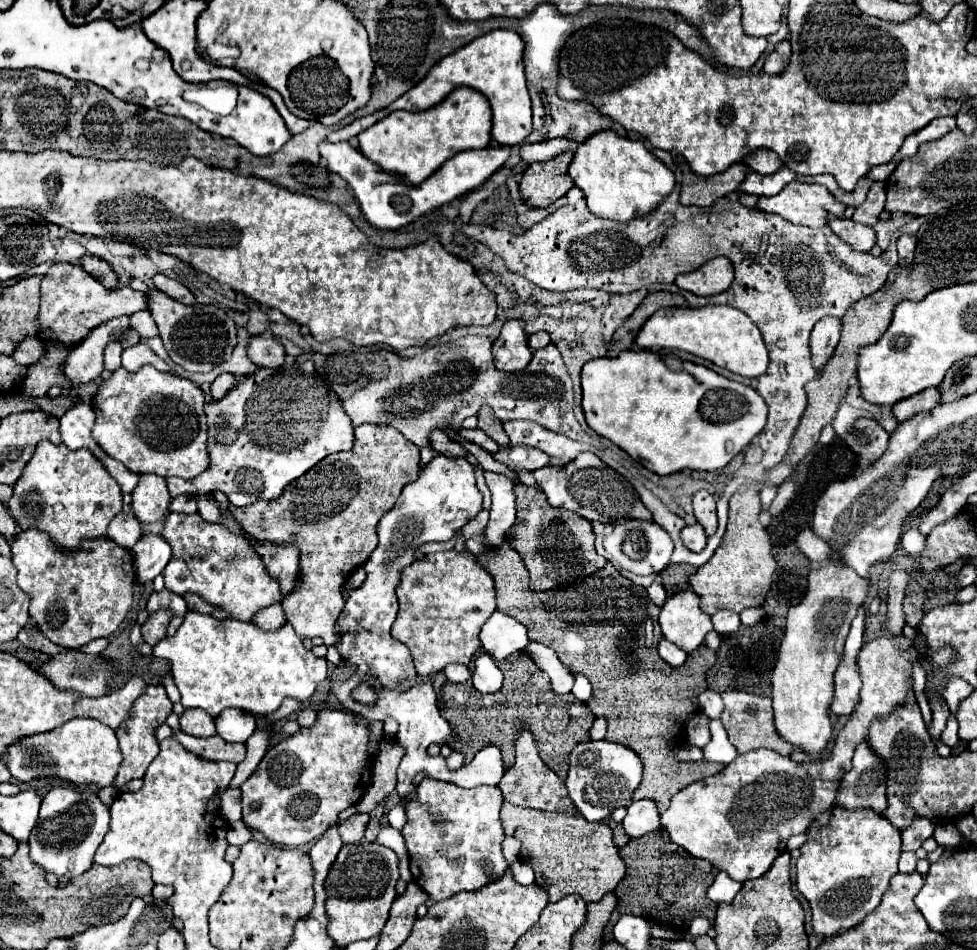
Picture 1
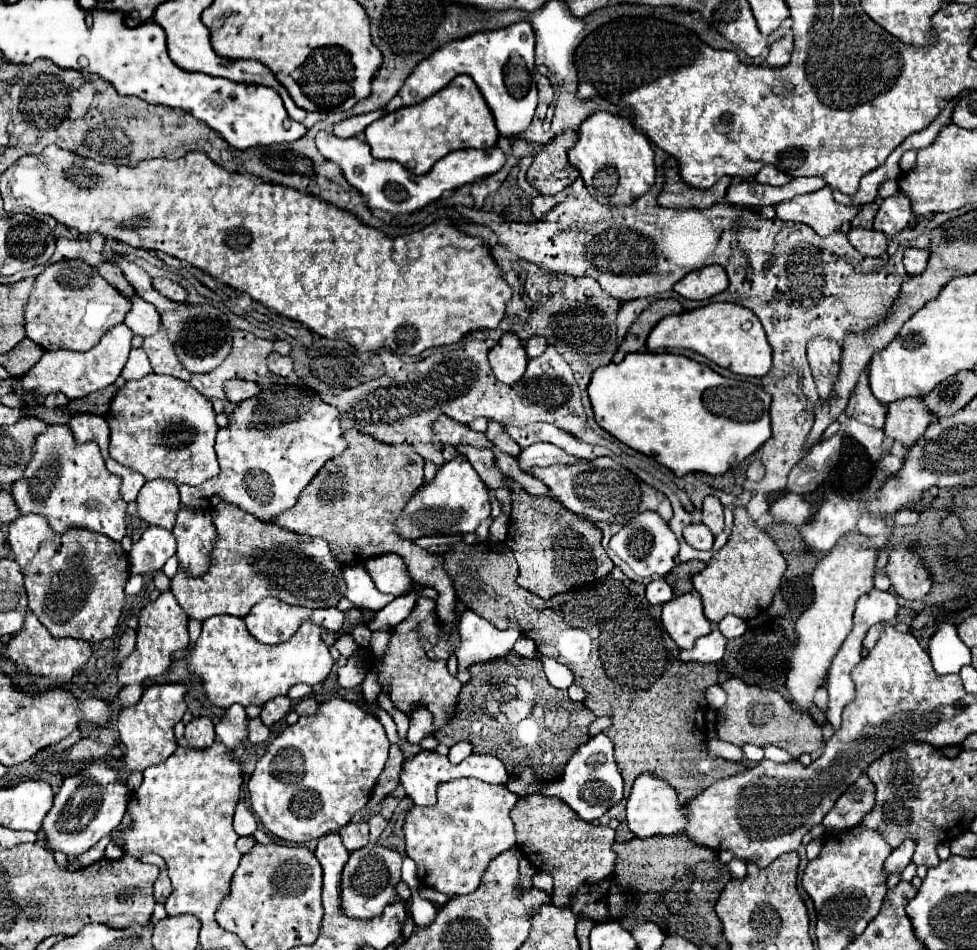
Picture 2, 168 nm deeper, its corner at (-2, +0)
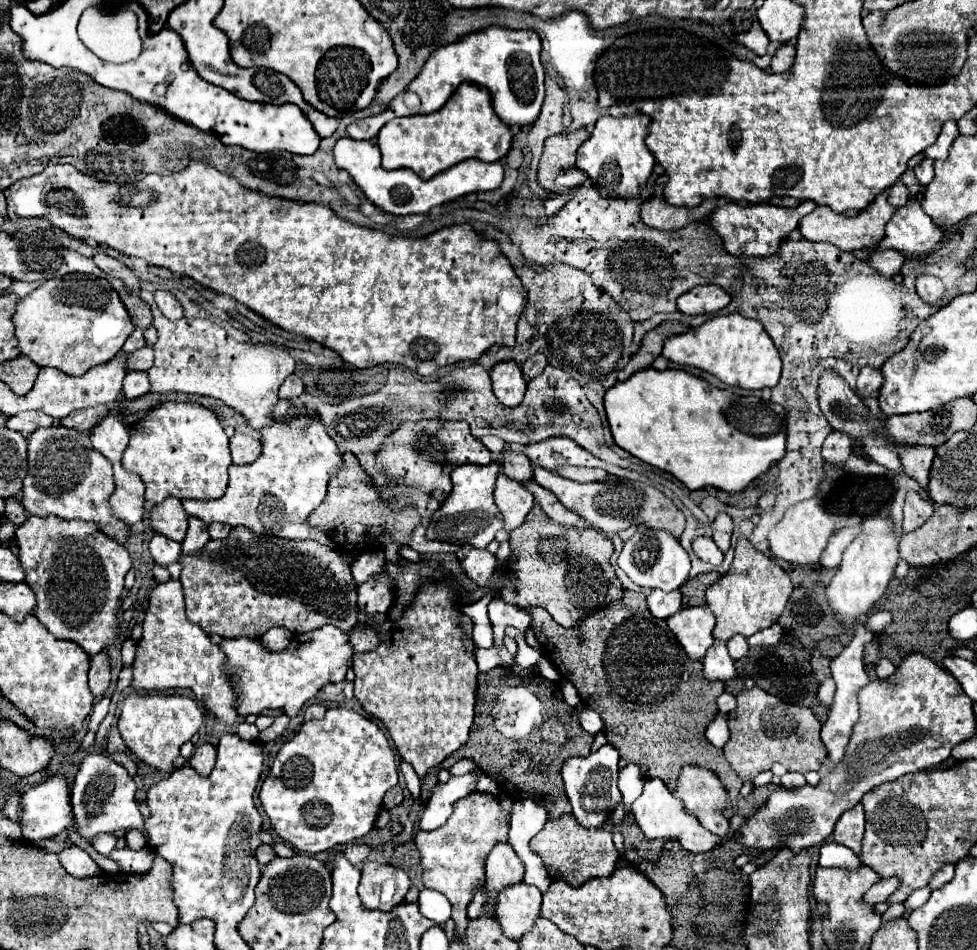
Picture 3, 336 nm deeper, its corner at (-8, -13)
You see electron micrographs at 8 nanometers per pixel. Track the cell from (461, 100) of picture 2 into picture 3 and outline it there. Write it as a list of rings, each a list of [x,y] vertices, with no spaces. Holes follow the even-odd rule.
[[[462,83],[442,109],[428,115],[392,119],[378,133],[382,167],[412,169],[424,181],[466,159],[500,161],[510,151],[510,141],[512,131],[494,113],[488,91],[474,83]]]

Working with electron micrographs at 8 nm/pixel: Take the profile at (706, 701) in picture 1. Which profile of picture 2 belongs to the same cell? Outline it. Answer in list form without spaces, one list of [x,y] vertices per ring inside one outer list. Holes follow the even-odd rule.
[[[714,684],[706,690],[706,700],[708,700],[708,706],[712,706],[714,710],[718,710],[724,702],[726,702],[726,692],[722,690],[720,684]]]

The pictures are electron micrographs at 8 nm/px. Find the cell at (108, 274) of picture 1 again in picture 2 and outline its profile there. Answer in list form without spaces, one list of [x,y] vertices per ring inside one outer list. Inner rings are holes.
[[[104,262],[104,264],[100,264],[98,266],[98,272],[102,274],[102,278],[108,282],[108,284],[112,284],[118,292],[122,292],[126,298],[132,298],[134,296],[134,288],[126,282],[126,278],[124,278],[124,274],[118,270],[118,266],[114,266],[114,264],[110,264],[110,262]]]

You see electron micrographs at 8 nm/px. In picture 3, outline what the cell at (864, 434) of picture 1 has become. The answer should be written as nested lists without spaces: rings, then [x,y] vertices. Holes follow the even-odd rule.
[[[908,491],[904,501],[904,525],[902,525],[904,533],[910,533],[920,525],[924,525],[926,519],[932,515],[932,511],[934,511],[932,503],[924,501],[916,491]]]

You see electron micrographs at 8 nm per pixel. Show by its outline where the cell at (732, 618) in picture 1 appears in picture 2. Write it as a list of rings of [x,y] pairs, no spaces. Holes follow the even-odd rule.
[[[724,616],[724,620],[718,624],[718,630],[730,640],[730,638],[736,638],[736,636],[742,636],[746,632],[746,622],[742,618],[736,618],[736,616]]]

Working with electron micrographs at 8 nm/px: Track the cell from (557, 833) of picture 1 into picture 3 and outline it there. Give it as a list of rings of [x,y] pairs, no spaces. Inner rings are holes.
[[[562,815],[556,821],[548,821],[544,829],[530,841],[532,851],[538,853],[548,867],[552,879],[564,879],[572,887],[582,887],[586,881],[596,877],[610,877],[616,871],[620,857],[612,843],[612,831],[608,829],[586,829],[572,815]]]

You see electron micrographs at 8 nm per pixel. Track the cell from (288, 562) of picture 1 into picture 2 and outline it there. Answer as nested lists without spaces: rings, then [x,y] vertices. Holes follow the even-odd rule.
[[[220,502],[214,510],[214,526],[216,526],[216,544],[210,554],[210,570],[202,576],[190,576],[186,570],[178,570],[170,582],[172,594],[176,596],[182,610],[194,618],[204,622],[216,614],[230,614],[236,618],[244,618],[254,604],[260,600],[274,596],[290,606],[304,608],[332,608],[346,596],[346,582],[342,578],[342,566],[336,562],[328,542],[324,538],[302,536],[290,530],[282,530],[274,522],[262,522],[252,514],[244,512],[238,506],[230,506]]]

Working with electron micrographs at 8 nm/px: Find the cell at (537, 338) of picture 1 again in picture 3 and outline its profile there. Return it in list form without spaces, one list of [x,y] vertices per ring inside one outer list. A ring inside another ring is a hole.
[[[536,353],[536,355],[532,355],[526,363],[522,363],[522,373],[528,377],[528,379],[534,379],[534,377],[538,377],[542,371],[544,371],[544,367],[546,367],[546,359],[544,359],[544,355],[542,353]]]

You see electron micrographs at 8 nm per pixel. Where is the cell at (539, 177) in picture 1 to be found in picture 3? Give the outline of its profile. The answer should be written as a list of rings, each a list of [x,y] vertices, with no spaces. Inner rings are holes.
[[[580,129],[570,135],[554,135],[546,139],[544,153],[538,165],[538,185],[548,193],[556,193],[556,177],[574,169],[576,151],[588,139],[588,131]]]

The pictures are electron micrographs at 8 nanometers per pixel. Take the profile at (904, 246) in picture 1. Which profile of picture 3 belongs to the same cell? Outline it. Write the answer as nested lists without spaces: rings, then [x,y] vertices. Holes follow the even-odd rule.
[[[918,275],[916,277],[916,291],[924,303],[936,303],[946,293],[942,281],[934,275]]]

